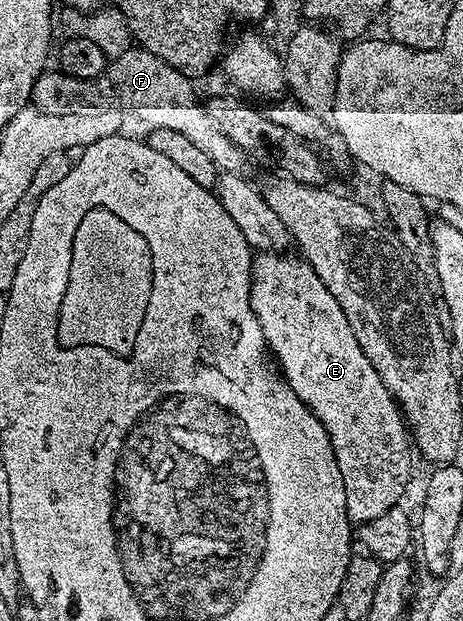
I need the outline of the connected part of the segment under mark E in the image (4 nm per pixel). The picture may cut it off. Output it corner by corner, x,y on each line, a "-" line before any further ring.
259,252
252,257
251,307
257,316
257,324
261,324
261,332
267,341
267,349
271,351
284,380
289,384
289,388
293,388
293,392
297,392
299,399
310,408
313,416
317,416
317,420
321,420
321,424
333,444
333,456
337,460
337,468
341,468
341,480
345,480
345,508
352,523
377,520
377,516
382,516
383,513
389,512
389,508
400,505
404,501
402,499
403,493
406,492
407,485
411,482
413,443
409,437
407,424
398,402
391,397
390,392
385,388
385,384
379,373
373,368
373,364
369,364
365,352
361,352
361,344
357,344
357,336
353,336
353,328
349,328
349,320
345,320
345,312
341,308
341,304
337,304
337,300
333,300
333,292
329,292
329,288
325,288
321,276
317,276
317,272
313,272
313,268
306,258
292,254
291,252

